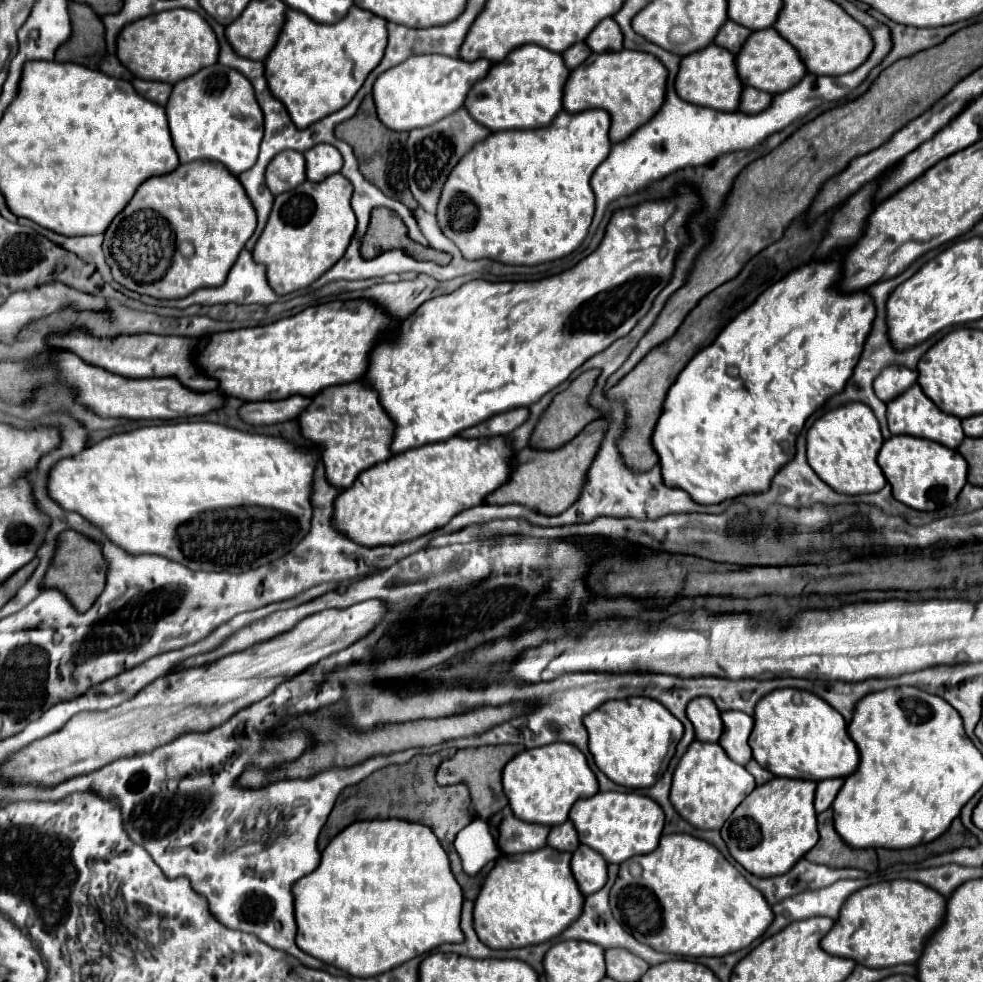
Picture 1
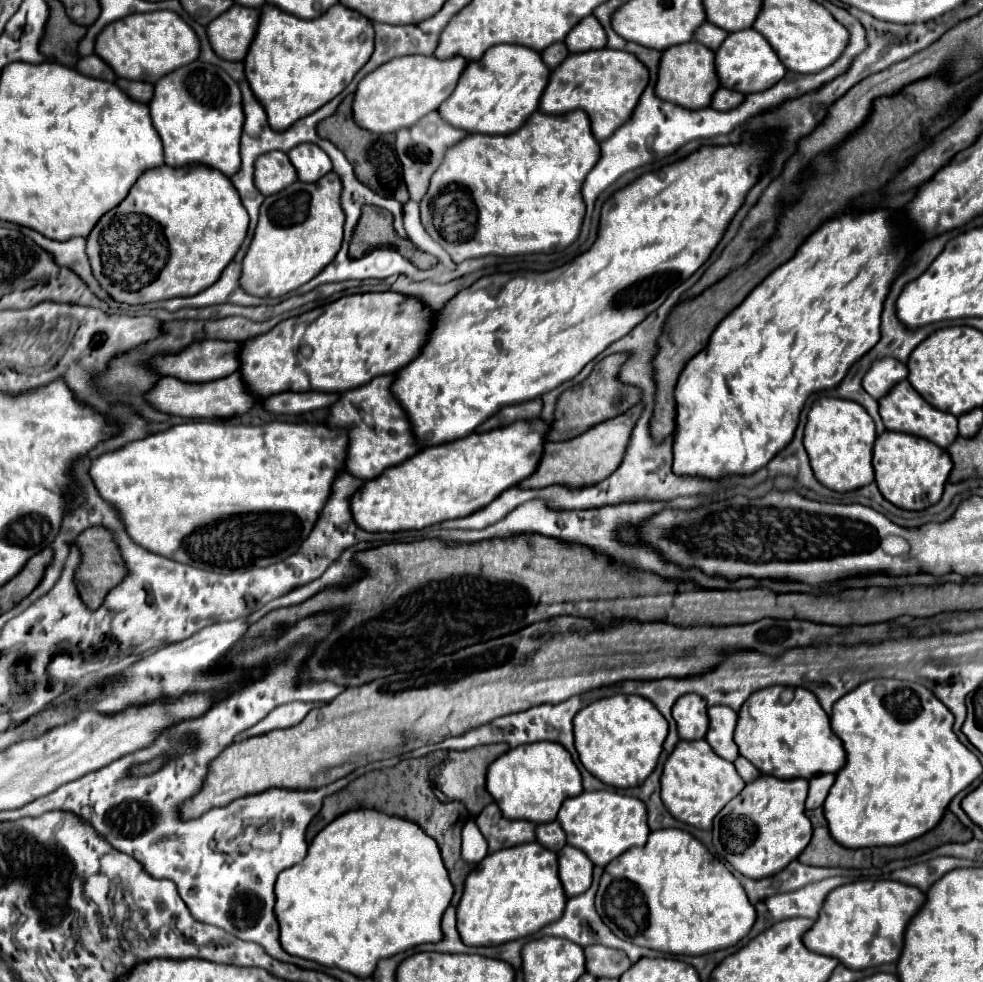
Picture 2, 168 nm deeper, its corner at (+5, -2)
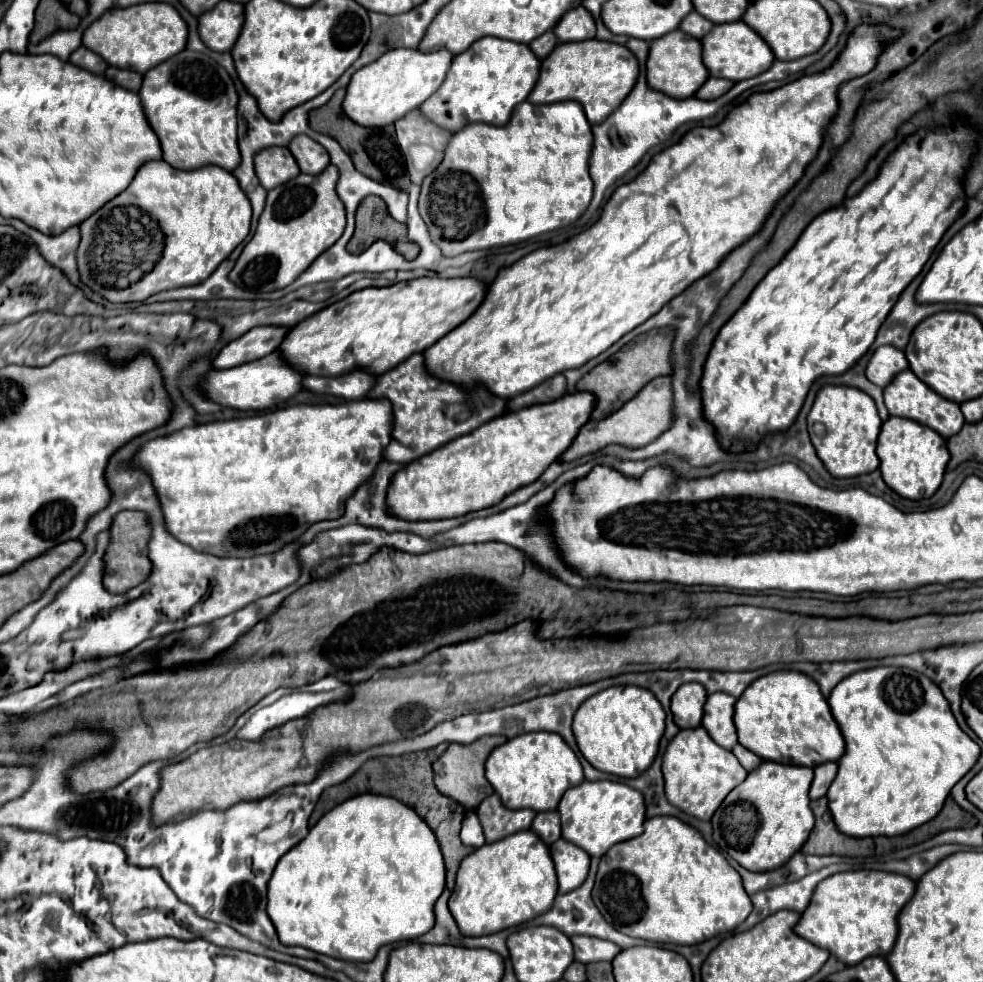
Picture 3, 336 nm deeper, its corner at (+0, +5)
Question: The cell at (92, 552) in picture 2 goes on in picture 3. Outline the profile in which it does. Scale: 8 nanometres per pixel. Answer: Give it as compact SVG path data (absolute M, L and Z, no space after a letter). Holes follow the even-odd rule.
M121 512L113 520L111 526L111 544L105 554L105 578L103 584L113 594L125 594L127 590L135 588L137 584L145 582L151 574L151 560L149 560L149 544L151 538L151 524L145 512Z

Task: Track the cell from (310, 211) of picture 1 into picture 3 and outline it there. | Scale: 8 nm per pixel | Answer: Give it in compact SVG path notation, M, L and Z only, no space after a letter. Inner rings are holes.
M327 166L321 174L299 174L289 182L269 190L265 210L259 218L255 236L237 258L229 280L249 292L273 292L285 288L321 254L337 242L345 230L345 206L335 192L339 170Z

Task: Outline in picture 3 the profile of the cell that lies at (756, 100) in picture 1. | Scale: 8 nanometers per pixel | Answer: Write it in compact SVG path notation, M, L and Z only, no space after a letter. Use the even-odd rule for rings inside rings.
M709 76L705 80L705 86L701 86L695 92L695 96L697 98L717 98L717 96L725 94L725 90L729 90L729 86L733 86L733 82L729 82L725 78L713 78L713 76Z

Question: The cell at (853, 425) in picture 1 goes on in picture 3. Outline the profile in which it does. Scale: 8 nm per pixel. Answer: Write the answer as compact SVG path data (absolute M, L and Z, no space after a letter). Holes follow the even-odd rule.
M823 386L811 406L807 422L817 456L823 460L825 468L833 476L851 478L879 468L875 446L881 428L881 418L877 414L873 398L863 390L851 386Z

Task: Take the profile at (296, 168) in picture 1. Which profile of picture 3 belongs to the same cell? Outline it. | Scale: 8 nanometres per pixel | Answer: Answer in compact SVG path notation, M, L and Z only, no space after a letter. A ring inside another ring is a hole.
M273 146L263 148L255 154L255 174L265 190L271 190L273 186L287 182L289 178L295 178L299 172L301 170L289 148Z

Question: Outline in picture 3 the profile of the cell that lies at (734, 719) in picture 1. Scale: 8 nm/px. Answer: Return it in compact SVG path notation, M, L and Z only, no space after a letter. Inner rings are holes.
M715 692L707 696L705 702L705 716L703 716L703 728L709 732L709 736L723 748L731 750L737 744L737 732L733 724L733 708L735 698L725 692Z

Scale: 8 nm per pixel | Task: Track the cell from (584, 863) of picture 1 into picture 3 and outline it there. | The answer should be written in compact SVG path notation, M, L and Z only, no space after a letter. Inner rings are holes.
M563 838L553 842L549 850L557 872L557 892L565 894L581 886L581 882L585 882L585 874L589 872L589 856L585 854L585 850L573 846L571 842L565 842Z

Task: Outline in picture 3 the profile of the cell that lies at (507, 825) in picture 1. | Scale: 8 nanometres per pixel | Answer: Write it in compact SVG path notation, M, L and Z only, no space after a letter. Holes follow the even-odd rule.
M497 794L487 796L479 806L477 806L477 816L481 820L481 826L485 830L485 840L497 842L509 834L515 834L519 830L529 830L535 812L533 810L507 810Z

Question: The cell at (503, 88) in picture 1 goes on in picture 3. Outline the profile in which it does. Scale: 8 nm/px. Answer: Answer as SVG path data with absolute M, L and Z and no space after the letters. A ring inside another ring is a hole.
M481 38L469 50L453 56L445 82L419 106L419 112L443 130L457 132L471 122L505 126L513 108L527 100L539 76L541 60L529 46L505 42L501 38Z

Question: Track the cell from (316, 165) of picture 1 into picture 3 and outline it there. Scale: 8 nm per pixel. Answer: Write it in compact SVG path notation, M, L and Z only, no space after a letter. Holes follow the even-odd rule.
M309 136L293 138L289 144L289 150L297 160L301 172L305 174L319 174L321 170L325 170L325 166L329 166L327 150L321 144L313 142L313 138Z

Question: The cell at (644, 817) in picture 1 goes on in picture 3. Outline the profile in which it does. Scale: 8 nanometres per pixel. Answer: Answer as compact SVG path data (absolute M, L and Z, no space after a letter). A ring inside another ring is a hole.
M585 780L569 788L563 794L557 812L561 814L561 838L583 848L589 856L603 856L613 844L639 836L645 822L645 804L641 792L611 780Z

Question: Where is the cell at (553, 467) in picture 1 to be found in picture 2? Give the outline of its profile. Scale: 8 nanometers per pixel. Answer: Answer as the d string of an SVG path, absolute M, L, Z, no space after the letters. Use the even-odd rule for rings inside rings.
M634 405L626 413L590 427L580 437L574 437L562 443L544 443L544 451L542 451L536 471L528 479L524 479L518 487L520 489L542 489L550 485L566 485L570 489L580 489L580 487L592 487L600 483L620 465L630 431L636 419L640 417L640 411L642 407Z

